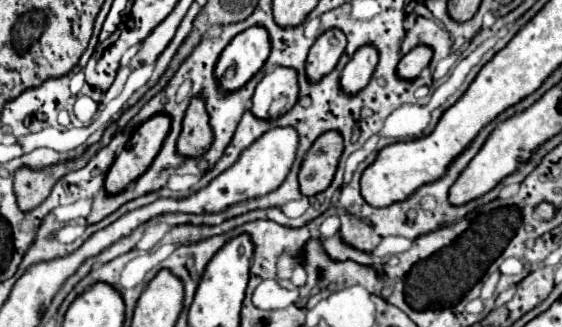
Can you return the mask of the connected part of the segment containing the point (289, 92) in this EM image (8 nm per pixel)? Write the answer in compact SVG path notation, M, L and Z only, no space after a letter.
M276 67L274 73L268 73L254 91L252 97L252 115L258 119L268 119L268 109L274 101L286 99L282 113L286 113L298 101L298 81L296 71L288 67Z

